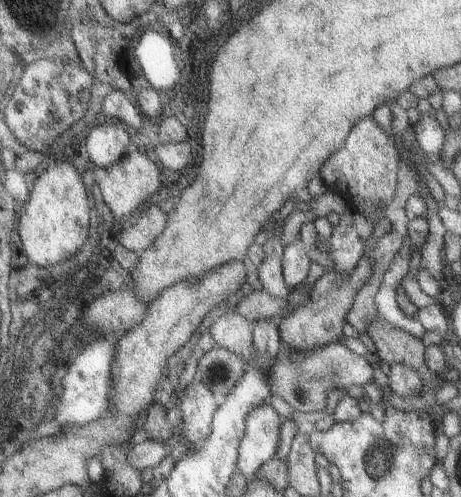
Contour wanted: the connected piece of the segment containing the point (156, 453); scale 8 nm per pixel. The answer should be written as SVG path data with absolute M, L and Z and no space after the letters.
M138 440L133 446L129 446L127 454L125 454L125 462L135 468L135 470L143 470L143 468L152 468L155 464L159 464L161 459L169 454L169 441L161 442L161 440Z

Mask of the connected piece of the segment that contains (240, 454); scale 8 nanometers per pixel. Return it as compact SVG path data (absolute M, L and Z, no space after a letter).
M269 402L260 403L246 413L235 462L236 472L242 479L273 458L280 424L279 415Z

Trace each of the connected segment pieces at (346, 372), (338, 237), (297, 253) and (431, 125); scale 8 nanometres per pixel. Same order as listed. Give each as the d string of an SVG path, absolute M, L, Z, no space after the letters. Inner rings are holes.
M327 342L310 350L293 349L281 345L273 363L266 370L269 396L277 396L295 411L321 411L326 395L335 389L361 386L372 379L372 368L364 356L353 354L341 343Z
M363 210L339 216L339 222L332 230L327 253L333 260L337 273L349 273L363 255L369 236L373 230L370 216Z
M300 239L292 241L283 248L281 273L287 288L304 282L310 264L310 260L306 256L307 250L309 248L303 246Z
M427 112L421 113L419 120L412 125L412 129L415 132L416 144L423 154L434 162L441 162L438 155L442 148L444 132L434 116L429 116Z

